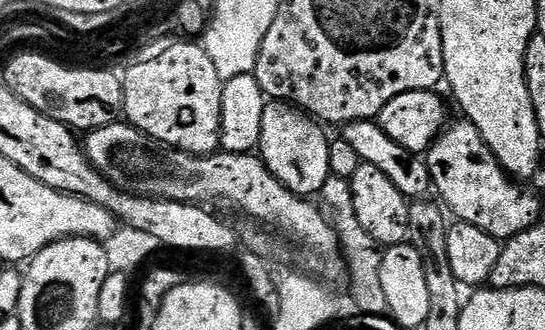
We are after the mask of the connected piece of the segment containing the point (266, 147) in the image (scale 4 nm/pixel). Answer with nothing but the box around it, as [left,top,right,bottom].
[259,101,330,196]

